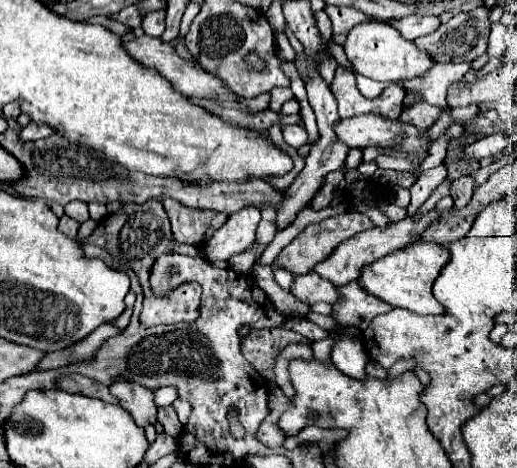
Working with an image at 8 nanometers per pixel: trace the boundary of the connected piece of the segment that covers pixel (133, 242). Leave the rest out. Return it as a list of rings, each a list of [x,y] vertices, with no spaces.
[[[151,199],[143,205],[137,205],[137,203],[127,203],[121,207],[121,211],[113,213],[111,215],[111,225],[109,225],[109,217],[105,217],[105,221],[101,221],[97,225],[97,229],[85,239],[85,243],[91,243],[91,245],[97,245],[101,249],[105,249],[111,257],[119,259],[121,263],[125,263],[129,269],[133,269],[139,277],[139,283],[143,287],[143,311],[141,311],[141,325],[145,327],[153,327],[153,325],[163,325],[163,323],[153,323],[151,317],[153,311],[161,311],[163,315],[159,317],[167,317],[167,313],[171,309],[175,309],[175,315],[177,315],[177,307],[171,307],[171,297],[165,297],[165,299],[157,299],[151,289],[149,289],[149,273],[151,273],[151,265],[155,263],[155,259],[169,251],[169,249],[175,249],[177,253],[183,253],[183,255],[201,255],[199,247],[193,247],[193,245],[183,245],[183,243],[177,243],[171,235],[171,227],[169,227],[169,217],[161,205],[161,201],[157,199]]]

